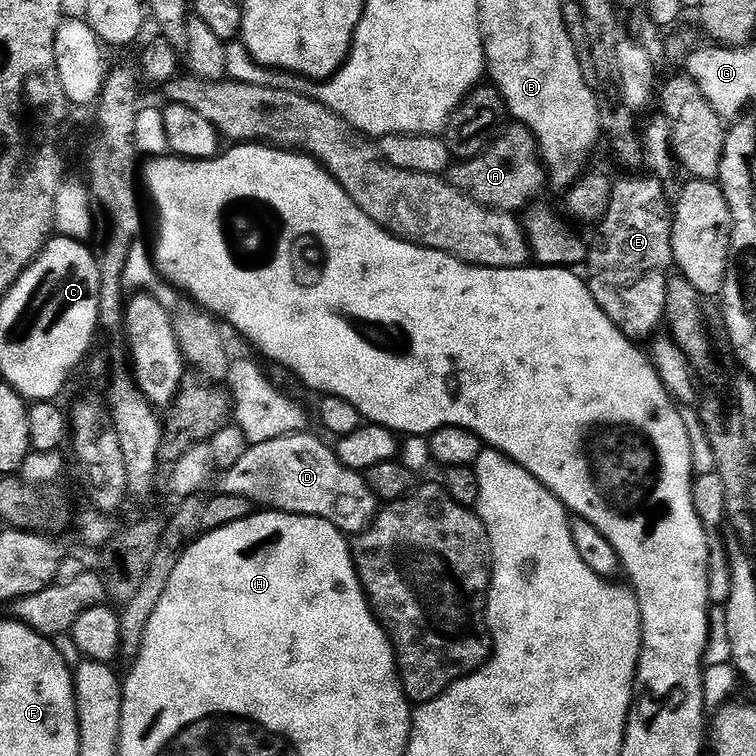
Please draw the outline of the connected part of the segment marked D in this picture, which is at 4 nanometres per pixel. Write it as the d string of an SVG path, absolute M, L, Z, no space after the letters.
M307 431L295 432L293 436L274 438L274 442L251 445L246 457L248 464L248 489L246 495L253 505L273 512L285 512L291 516L317 516L339 532L359 534L371 526L378 511L376 495L364 481L361 473L348 469L336 456L335 447L323 444L316 436L308 436Z

